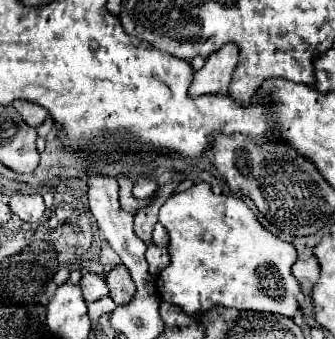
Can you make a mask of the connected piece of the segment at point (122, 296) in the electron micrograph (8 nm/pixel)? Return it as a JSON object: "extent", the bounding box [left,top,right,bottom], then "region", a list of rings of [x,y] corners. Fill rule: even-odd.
{"extent":[105,265,135,305],"region":[[[115,265],[107,273],[105,281],[107,281],[107,287],[109,287],[109,295],[117,305],[127,303],[135,293],[135,283],[131,281],[131,275],[125,269],[125,265]]]}

